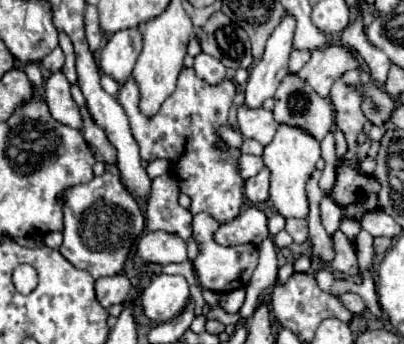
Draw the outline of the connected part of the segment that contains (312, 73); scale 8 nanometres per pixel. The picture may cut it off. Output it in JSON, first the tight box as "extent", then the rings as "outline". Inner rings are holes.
{"extent":[299,44,359,98],"outline":[[[329,44],[311,54],[311,60],[299,70],[299,76],[307,80],[313,90],[327,98],[333,82],[343,76],[347,70],[357,68],[359,60],[343,44]]]}

